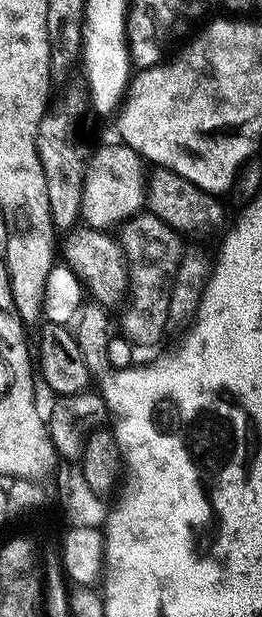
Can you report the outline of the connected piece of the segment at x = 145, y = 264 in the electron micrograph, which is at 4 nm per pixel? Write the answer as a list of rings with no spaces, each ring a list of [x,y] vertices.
[[[140,212],[134,218],[128,218],[118,230],[117,241],[123,247],[129,279],[129,301],[122,311],[124,314],[121,334],[136,347],[151,346],[155,338],[169,330],[169,296],[173,280],[177,276],[179,259],[185,253],[185,246],[179,243],[179,231],[150,212]]]

